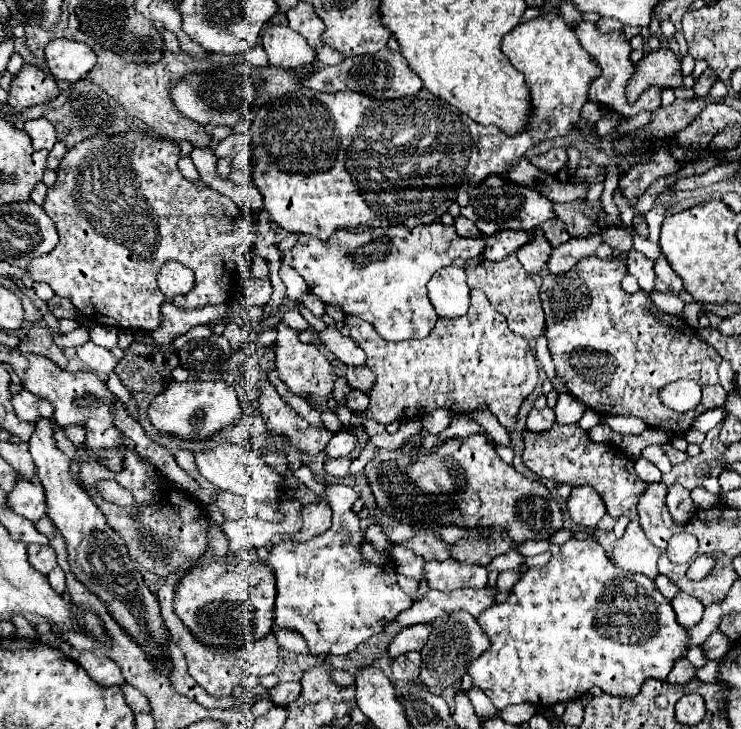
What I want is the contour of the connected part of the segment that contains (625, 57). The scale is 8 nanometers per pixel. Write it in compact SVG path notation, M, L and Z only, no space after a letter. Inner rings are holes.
M581 21L579 25L575 25L575 35L577 35L581 47L597 61L602 70L601 75L597 79L593 79L591 85L589 85L589 95L587 95L589 101L599 103L603 107L609 107L611 111L619 113L621 117L635 117L641 111L657 111L661 107L661 88L655 85L649 87L649 94L642 94L642 97L639 97L635 103L627 101L625 89L631 75L634 73L635 64L630 60L631 45L621 31L617 31L617 33L599 33L593 23Z

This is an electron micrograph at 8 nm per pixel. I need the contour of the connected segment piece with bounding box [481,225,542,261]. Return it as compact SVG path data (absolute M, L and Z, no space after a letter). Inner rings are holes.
M541 225L535 229L535 231L521 231L503 229L497 231L495 235L489 235L487 237L487 245L483 249L483 257L489 259L489 261L501 261L505 259L507 255L515 253L521 245L525 245L533 239L533 233L542 231Z

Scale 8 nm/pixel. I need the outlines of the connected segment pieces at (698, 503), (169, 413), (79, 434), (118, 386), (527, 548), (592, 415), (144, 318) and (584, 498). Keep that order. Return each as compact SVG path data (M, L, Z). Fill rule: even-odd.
M703 486L695 487L690 495L696 509L711 509L717 507L719 503L718 496L709 493Z
M171 381L169 389L157 395L149 405L151 423L163 431L185 439L207 439L215 431L229 427L241 413L233 385L225 381Z
M77 425L65 427L63 433L65 433L65 437L67 437L71 443L77 443L77 445L83 443L83 439L85 439L85 429L83 429L83 427L77 427Z
M111 372L109 377L106 382L108 389L124 403L129 414L137 420L137 407L131 392L121 383L116 373Z
M527 541L523 545L519 545L519 553L525 557L535 557L549 551L549 543L547 541Z
M586 409L583 417L578 423L583 429L590 430L592 427L600 422L602 422L602 418L599 414L591 411L591 409Z
M145 133L93 137L91 141L83 141L75 147L71 147L57 169L57 183L53 187L49 187L49 189L53 189L53 223L59 231L59 243L51 253L33 259L33 263L29 265L29 273L31 273L33 281L43 281L43 283L51 285L55 295L71 299L71 303L79 309L79 313L93 323L111 325L111 327L119 327L119 329L155 331L161 327L161 305L167 299L157 285L157 273L169 259L173 259L173 261L189 267L195 273L195 287L185 295L173 297L175 307L189 309L189 307L199 307L199 305L207 305L207 303L223 303L229 297L231 287L233 287L233 277L241 267L239 261L245 261L245 265L247 265L247 251L253 245L253 227L251 227L251 221L245 217L245 213L231 199L227 199L225 195L219 195L217 191L213 191L211 187L207 187L201 181L191 183L191 181L183 179L181 173L177 171L177 161L179 161L179 145L177 143L165 143L163 139L155 139Z
M575 487L567 499L567 511L577 525L593 529L605 515L605 505L591 487Z

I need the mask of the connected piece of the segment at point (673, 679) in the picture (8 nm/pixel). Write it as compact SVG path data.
M683 659L681 663L677 663L677 667L673 667L673 671L669 673L669 683L679 683L679 685L687 685L689 681L693 681L693 679L697 679L695 677L695 667L687 661L687 659Z

